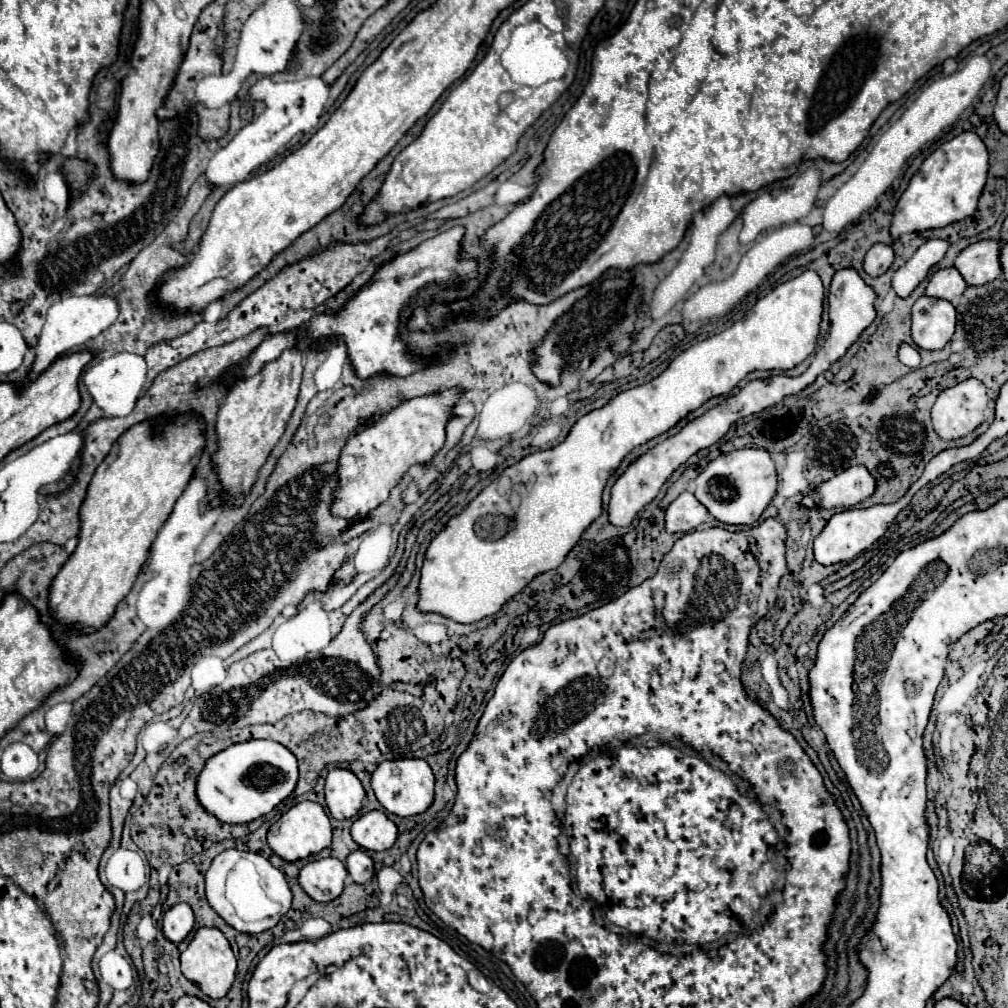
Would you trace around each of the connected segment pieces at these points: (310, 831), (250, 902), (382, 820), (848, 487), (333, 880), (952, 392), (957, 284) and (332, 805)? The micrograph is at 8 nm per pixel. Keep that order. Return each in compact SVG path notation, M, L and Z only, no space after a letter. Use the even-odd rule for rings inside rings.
M313 801L297 803L287 813L283 813L277 823L271 825L271 829L267 833L267 843L285 861L297 861L297 859L305 859L309 855L317 855L319 851L323 851L325 847L331 845L329 817L319 803L313 803Z
M227 849L219 853L205 873L205 895L213 911L233 929L263 933L279 923L291 909L291 891L285 875L257 853Z
M369 811L355 819L351 837L367 851L387 851L397 841L397 825L383 811Z
M849 467L827 483L817 485L815 493L809 493L805 503L823 507L851 507L867 499L873 489L875 477L865 467Z
M325 857L309 861L299 871L299 885L315 901L333 901L341 895L345 877L345 865L335 857Z
M967 379L955 387L939 393L931 419L935 431L941 431L941 439L957 439L971 433L985 421L987 389L979 379Z
M949 267L949 269L939 269L929 285L927 285L927 295L929 297L935 297L935 299L947 299L947 301L953 301L955 297L959 297L963 291L967 289L967 283L963 279L963 275L955 269L955 267Z
M331 769L325 781L325 799L335 819L349 819L363 807L365 789L349 769Z

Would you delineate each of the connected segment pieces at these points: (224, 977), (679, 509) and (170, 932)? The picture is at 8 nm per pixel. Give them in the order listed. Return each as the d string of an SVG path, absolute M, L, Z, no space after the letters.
M199 927L189 943L189 947L181 953L181 971L183 975L193 981L195 985L201 987L205 995L211 999L221 999L227 995L231 983L235 981L235 969L237 969L237 959L231 951L229 941L225 935L215 929L215 927Z
M685 491L665 509L665 529L667 533L687 533L697 529L705 517L707 509Z
M179 903L171 907L163 917L163 935L171 943L181 943L193 929L193 911L189 905Z

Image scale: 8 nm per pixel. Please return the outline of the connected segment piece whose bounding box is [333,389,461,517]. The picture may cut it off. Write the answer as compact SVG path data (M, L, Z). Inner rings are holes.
M449 389L437 395L425 395L425 397L415 397L409 401L403 401L397 409L385 415L385 419L375 419L369 423L361 433L357 433L349 443L345 445L341 459L339 459L339 477L341 477L341 487L335 493L335 503L333 503L333 513L339 517L355 517L357 513L365 515L371 509L375 509L379 503L383 503L389 497L391 487L397 485L397 481L403 477L403 473L415 465L415 463L427 463L445 443L445 425L451 419L451 407L455 405L459 397L459 389Z

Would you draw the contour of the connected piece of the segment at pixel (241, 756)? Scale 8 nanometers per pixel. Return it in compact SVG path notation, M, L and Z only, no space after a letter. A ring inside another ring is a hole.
M265 739L235 743L205 761L195 783L197 801L223 823L249 823L289 797L297 785L297 775L297 759L281 743Z

